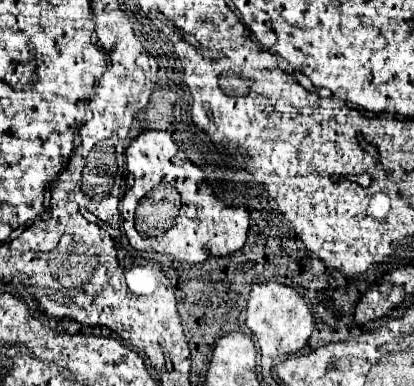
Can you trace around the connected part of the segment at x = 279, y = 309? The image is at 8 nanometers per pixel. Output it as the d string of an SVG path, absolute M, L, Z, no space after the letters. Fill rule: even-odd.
M259 282L253 284L251 298L247 302L247 328L257 338L257 344L265 358L281 360L305 348L313 332L313 316L309 306L293 288L277 282Z

